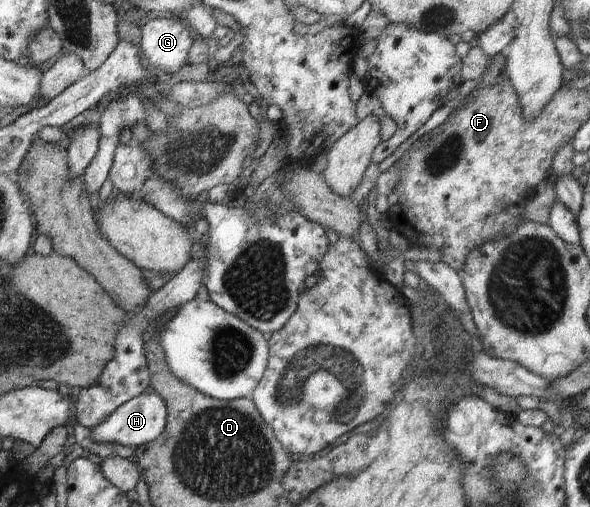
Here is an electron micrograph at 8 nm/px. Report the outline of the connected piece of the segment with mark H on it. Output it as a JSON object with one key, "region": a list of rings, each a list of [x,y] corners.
{"region":[[[143,392],[120,405],[103,423],[91,428],[93,441],[139,447],[161,435],[161,432],[165,429],[167,414],[166,403],[159,394]]]}

